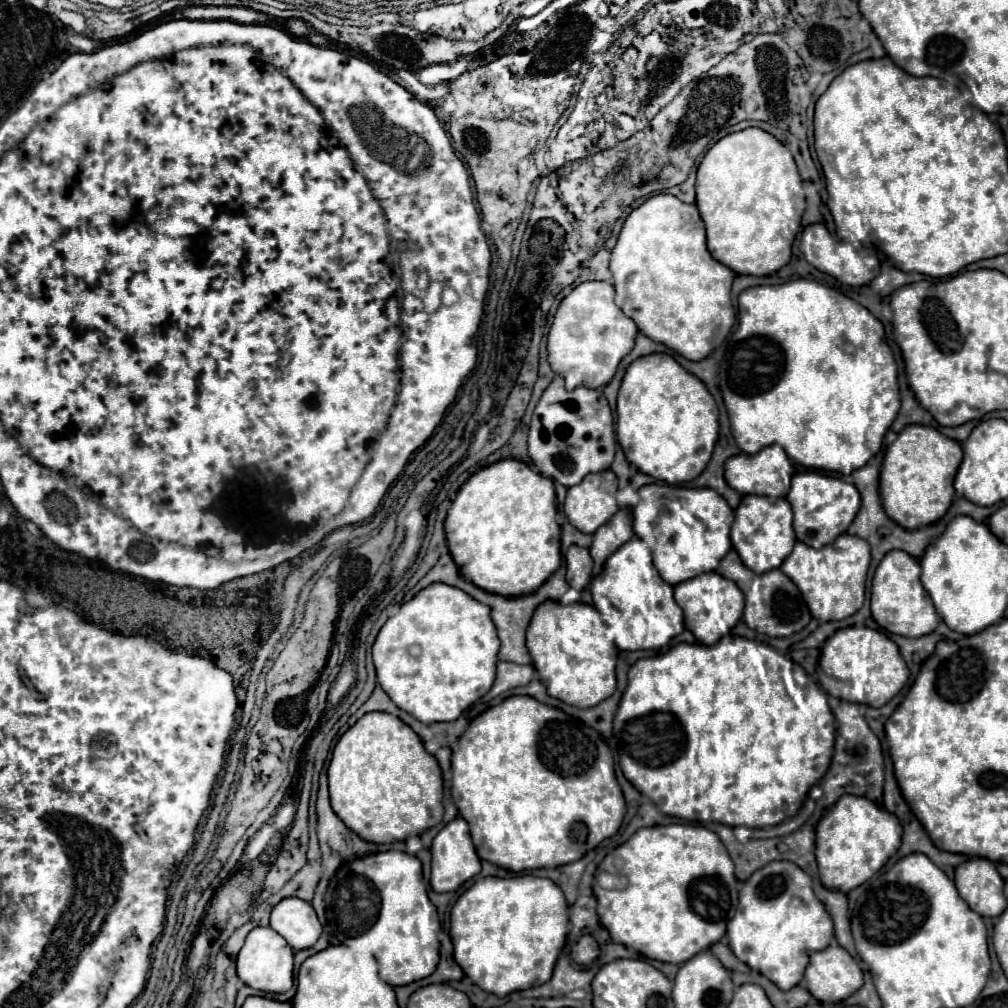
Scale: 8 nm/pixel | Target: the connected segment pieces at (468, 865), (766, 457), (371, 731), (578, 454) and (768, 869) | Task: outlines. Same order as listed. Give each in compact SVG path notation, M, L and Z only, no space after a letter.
M456 818L450 824L446 824L432 842L432 876L430 886L434 892L452 892L458 890L466 880L474 878L480 872L480 858L476 856L470 830L466 820Z
M768 446L760 450L758 454L738 454L726 460L726 482L738 492L738 494L758 494L758 496L770 496L780 498L788 494L788 482L792 478L792 462L784 454L780 446Z
M368 712L338 740L328 766L330 804L342 822L366 842L392 844L422 832L442 822L442 772L434 756L430 756L420 738L400 718L386 712Z
M556 376L542 394L528 432L528 454L540 474L570 488L590 472L608 470L614 460L614 450L614 418L602 390L578 388L568 392L562 386L562 378Z
M770 862L756 870L740 890L736 916L728 922L728 946L752 970L764 974L780 990L800 984L810 954L824 950L834 940L832 918L814 896L812 878L794 862Z

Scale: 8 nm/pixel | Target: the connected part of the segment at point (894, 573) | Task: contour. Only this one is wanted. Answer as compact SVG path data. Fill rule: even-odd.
M902 550L888 552L876 568L876 574L872 580L870 608L872 608L874 620L892 634L906 636L906 638L920 638L924 634L934 632L940 622L936 608L932 604L932 598L920 582L920 572L922 570L918 560Z

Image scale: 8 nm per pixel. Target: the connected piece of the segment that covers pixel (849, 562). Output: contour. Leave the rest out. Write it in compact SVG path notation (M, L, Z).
M842 534L820 550L796 542L792 554L786 558L786 562L782 562L780 570L798 586L804 602L810 608L810 614L820 622L832 622L844 620L862 608L868 566L870 544L858 536Z

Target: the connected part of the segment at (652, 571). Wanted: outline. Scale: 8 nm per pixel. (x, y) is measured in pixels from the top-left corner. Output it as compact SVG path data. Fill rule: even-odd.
M632 538L626 544L622 544L604 564L602 572L596 578L590 578L588 588L592 592L594 608L602 614L602 620L614 630L616 646L620 650L650 650L650 648L662 648L666 646L674 636L682 634L684 630L684 618L682 608L674 602L674 588L666 584L658 570L652 564L652 554L646 542Z

